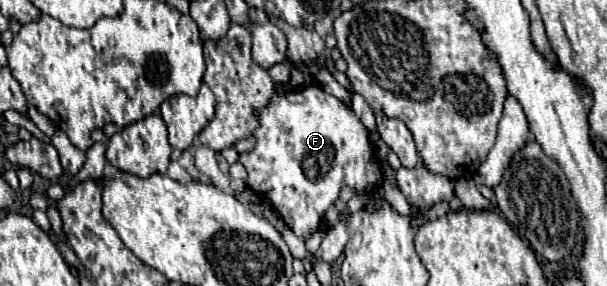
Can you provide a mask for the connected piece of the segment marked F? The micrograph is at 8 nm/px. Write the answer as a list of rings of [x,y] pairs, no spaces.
[[[307,85],[287,93],[273,93],[269,105],[265,105],[265,109],[257,109],[257,123],[257,129],[251,133],[257,139],[255,147],[247,153],[239,153],[239,161],[249,175],[247,183],[259,197],[263,195],[261,199],[275,207],[287,227],[301,239],[319,229],[325,211],[337,201],[343,185],[351,185],[355,191],[361,191],[371,189],[381,179],[379,165],[371,155],[369,131],[355,117],[351,107],[343,105],[333,95],[327,95],[317,85]]]

